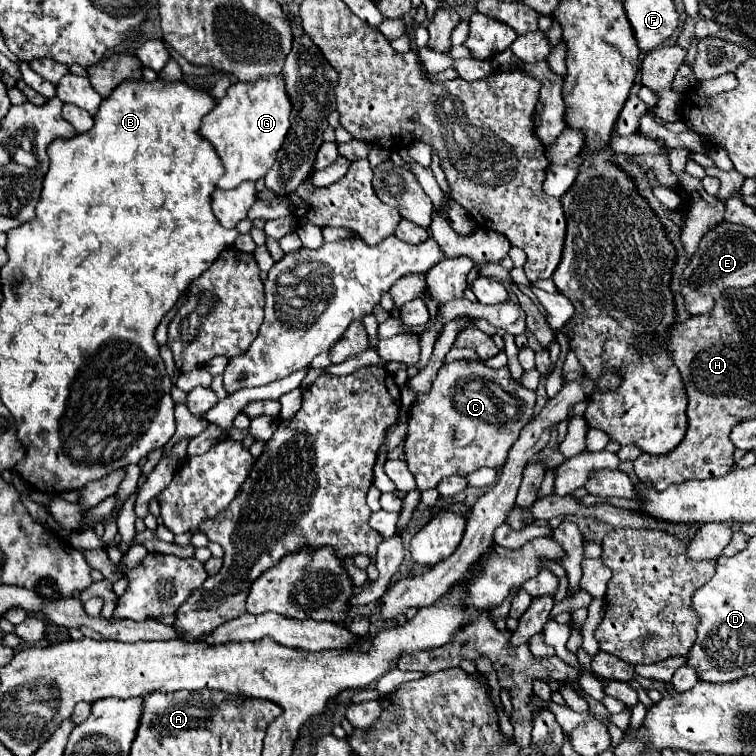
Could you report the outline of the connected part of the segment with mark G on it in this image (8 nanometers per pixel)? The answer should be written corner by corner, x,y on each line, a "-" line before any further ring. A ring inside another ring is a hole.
283,74
259,78
255,82
237,82
227,90
227,96
203,118
199,134
207,138
225,164
225,176
217,188
235,188
243,180
257,180
273,166
277,152
291,128
291,100
283,86

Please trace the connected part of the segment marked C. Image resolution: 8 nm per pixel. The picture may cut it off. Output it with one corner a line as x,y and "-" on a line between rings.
455,360
451,364
441,366
429,394
423,396
409,410
405,456
409,470
417,480
417,488
429,490
435,488
439,480
443,480
445,476
451,474
465,476
483,466
501,468
509,448
519,438
521,428
533,418
533,406
535,406
535,392
519,386
511,378
507,366
493,370
487,368
483,362
463,362
463,360

